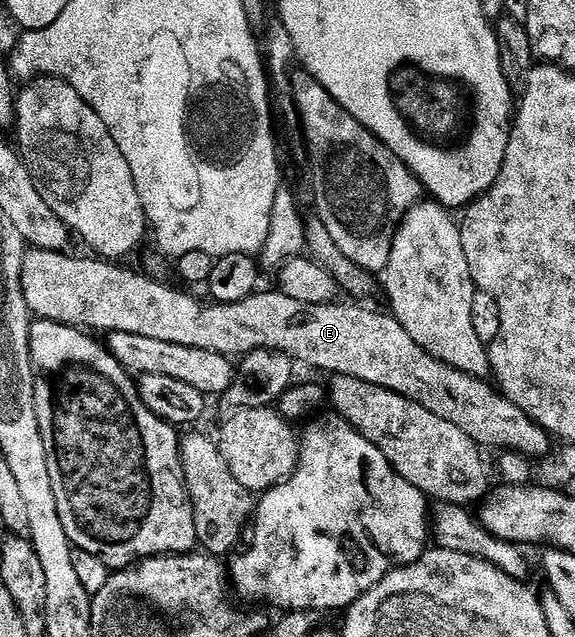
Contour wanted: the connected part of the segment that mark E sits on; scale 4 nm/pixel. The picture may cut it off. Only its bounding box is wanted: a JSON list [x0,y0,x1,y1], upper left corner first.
[22,248,552,459]

